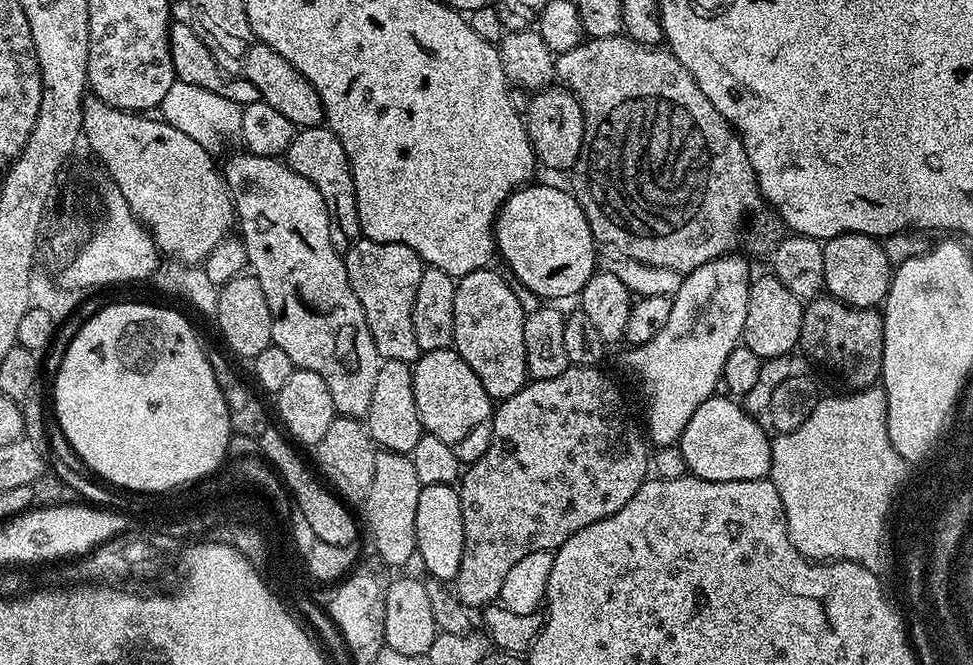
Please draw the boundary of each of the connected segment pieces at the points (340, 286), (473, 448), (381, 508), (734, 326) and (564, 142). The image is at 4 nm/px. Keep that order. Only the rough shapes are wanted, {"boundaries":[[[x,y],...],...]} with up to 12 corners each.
{"boundaries":[[[247,150],[222,175],[273,345],[367,417],[381,359],[322,194]],[[455,347],[412,365],[425,433],[461,465],[490,446],[494,401]],[[377,451],[362,505],[375,555],[417,555],[418,494],[411,455]],[[740,254],[681,279],[670,319],[627,349],[646,436],[675,445],[744,335]],[[541,88],[524,125],[537,161],[576,167],[584,115],[573,92]]]}

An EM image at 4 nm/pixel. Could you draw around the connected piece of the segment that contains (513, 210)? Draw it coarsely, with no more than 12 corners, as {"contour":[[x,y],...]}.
{"contour":[[529,183],[496,216],[495,251],[544,302],[597,271],[571,191]]}

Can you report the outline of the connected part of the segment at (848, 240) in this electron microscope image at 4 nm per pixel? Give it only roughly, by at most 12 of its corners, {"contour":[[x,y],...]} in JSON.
{"contour":[[877,237],[824,244],[827,295],[876,308],[893,265]]}

